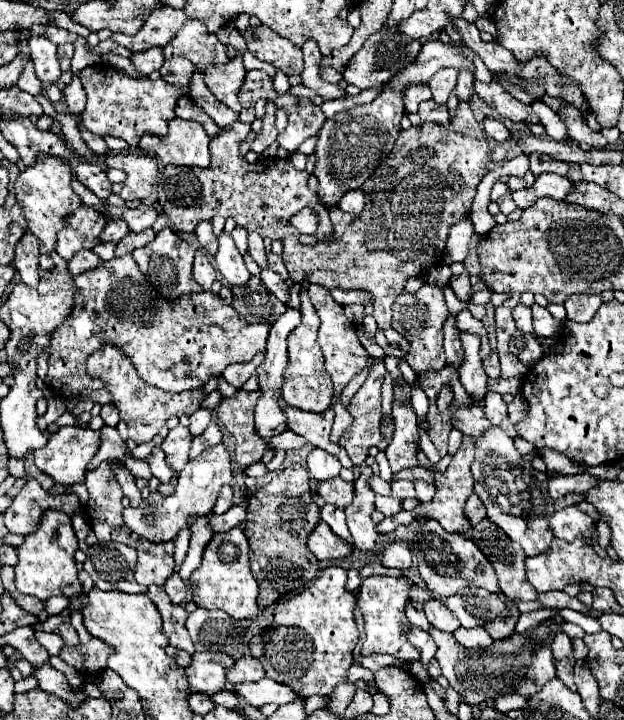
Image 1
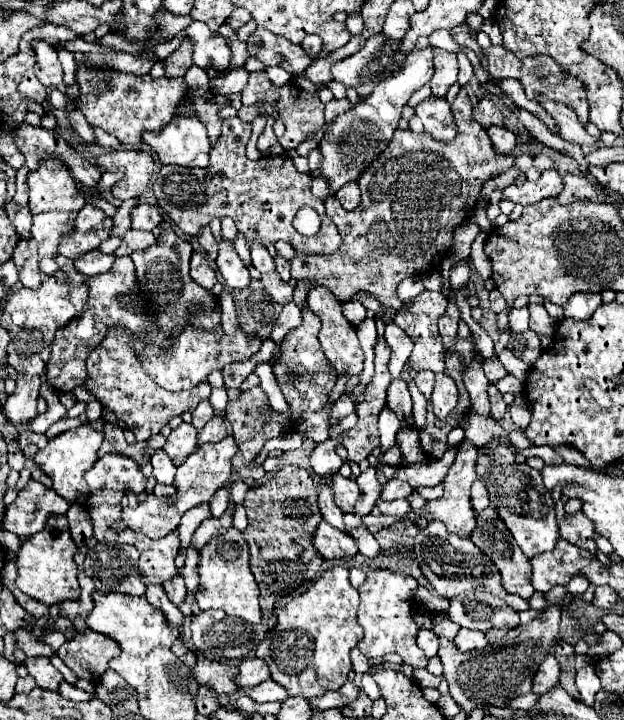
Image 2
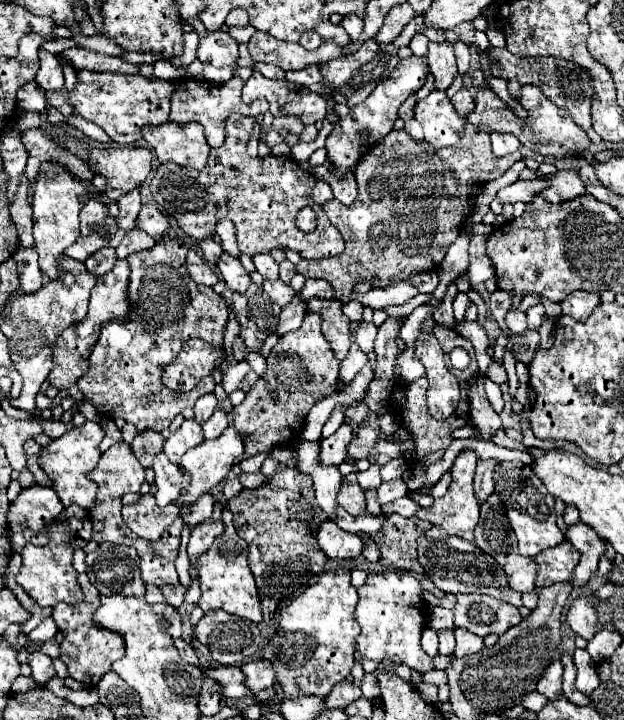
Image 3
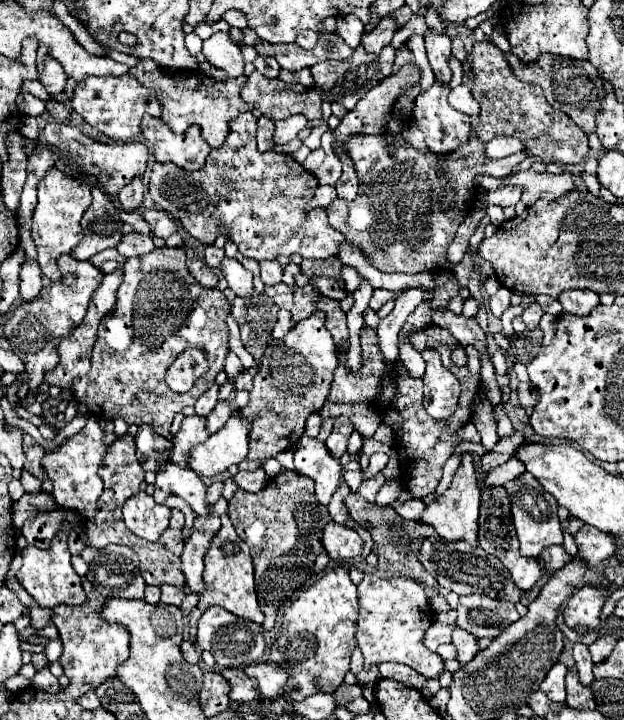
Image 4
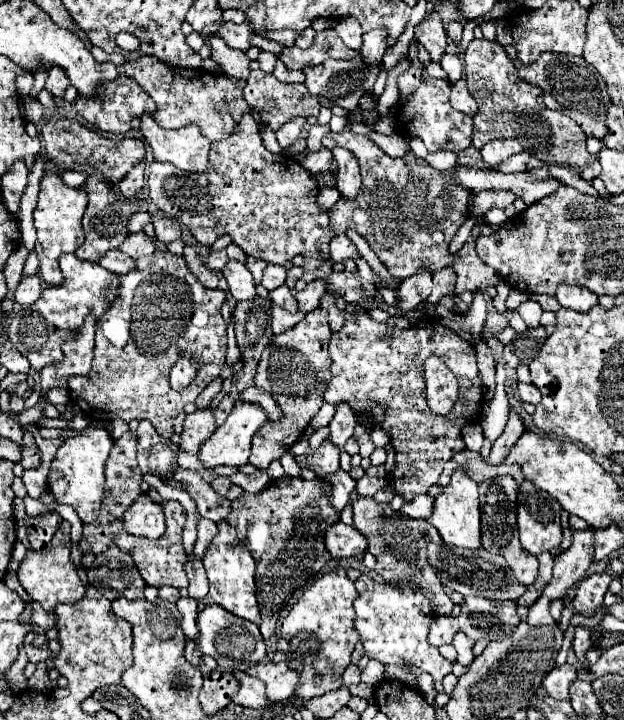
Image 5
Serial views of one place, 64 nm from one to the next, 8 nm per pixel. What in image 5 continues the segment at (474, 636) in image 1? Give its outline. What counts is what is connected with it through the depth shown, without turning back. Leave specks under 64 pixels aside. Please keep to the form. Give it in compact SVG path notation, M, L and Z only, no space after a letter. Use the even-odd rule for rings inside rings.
M458 632L458 634L454 636L452 646L454 646L456 652L458 652L458 658L456 658L458 664L468 666L468 664L474 660L474 656L472 656L472 646L474 646L474 642L468 640L468 636L464 636L464 632Z

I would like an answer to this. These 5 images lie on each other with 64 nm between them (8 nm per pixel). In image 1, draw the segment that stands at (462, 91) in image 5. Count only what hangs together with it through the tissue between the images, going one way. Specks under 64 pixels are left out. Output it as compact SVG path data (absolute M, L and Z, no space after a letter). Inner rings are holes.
M458 102L458 108L456 108L456 116L454 116L454 122L452 122L452 128L448 132L440 132L440 128L436 126L422 126L420 130L418 128L408 128L408 130L400 130L400 136L392 148L392 152L386 156L386 160L372 172L372 176L362 184L362 192L364 192L364 198L366 198L366 204L364 204L364 210L358 214L358 216L350 216L346 212L342 212L338 206L330 206L328 208L328 214L330 214L330 220L334 224L334 236L336 240L332 244L314 244L312 248L308 246L302 246L302 244L296 244L296 238L294 236L286 236L282 242L284 242L284 262L286 262L286 268L288 268L288 274L290 274L290 280L292 282L310 282L310 284L320 284L320 286L326 286L330 290L368 290L374 294L374 318L378 322L378 328L386 330L390 328L390 322L392 322L392 304L396 302L398 294L402 292L404 288L404 282L410 278L410 276L424 276L430 268L434 268L436 264L442 262L442 254L444 254L444 242L448 238L448 230L452 224L464 220L470 216L470 208L472 208L472 200L474 200L474 194L476 194L476 188L480 184L480 180L486 176L488 172L488 166L490 166L490 148L488 148L488 138L484 136L484 130L480 128L480 124L476 122L472 110L470 110L470 104L468 102Z

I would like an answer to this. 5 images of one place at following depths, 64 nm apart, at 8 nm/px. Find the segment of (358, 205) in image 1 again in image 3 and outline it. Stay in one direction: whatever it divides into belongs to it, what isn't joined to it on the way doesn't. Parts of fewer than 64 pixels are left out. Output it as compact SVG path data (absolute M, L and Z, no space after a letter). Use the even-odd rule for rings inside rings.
M348 170L342 178L336 178L334 175L325 175L321 179L328 182L332 186L334 198L340 200L342 204L352 204L358 196L358 186L356 186L356 178L352 176L354 172Z

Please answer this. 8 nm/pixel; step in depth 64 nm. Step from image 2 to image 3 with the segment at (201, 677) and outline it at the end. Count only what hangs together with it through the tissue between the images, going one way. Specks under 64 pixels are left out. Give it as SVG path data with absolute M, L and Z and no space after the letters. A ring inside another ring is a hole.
M236 666L208 668L208 670L204 670L204 676L210 676L210 678L214 678L214 680L218 680L220 686L222 686L222 690L224 690L224 696L226 696L226 698L234 698L234 700L252 698L250 688L244 684L244 674L242 674L242 670L236 668Z

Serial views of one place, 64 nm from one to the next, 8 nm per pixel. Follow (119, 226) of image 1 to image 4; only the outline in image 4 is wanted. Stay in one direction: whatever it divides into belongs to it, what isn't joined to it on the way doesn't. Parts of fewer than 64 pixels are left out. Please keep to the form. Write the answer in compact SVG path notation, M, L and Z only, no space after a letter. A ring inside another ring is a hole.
M132 178L132 184L128 182L128 186L122 188L122 192L118 194L118 200L124 206L124 210L136 210L142 206L142 194L144 194L142 188L144 188L142 178L136 178L136 180Z

